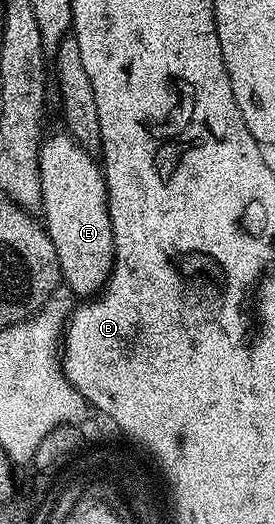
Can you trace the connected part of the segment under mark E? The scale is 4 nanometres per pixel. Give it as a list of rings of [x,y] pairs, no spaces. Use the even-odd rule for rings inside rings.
[[[66,131],[54,133],[45,138],[42,142],[42,150],[38,152],[38,162],[40,163],[40,187],[42,188],[42,207],[41,216],[44,218],[46,233],[52,239],[52,247],[56,247],[56,259],[60,259],[60,271],[65,288],[69,290],[75,298],[89,299],[102,292],[106,281],[110,277],[110,272],[114,266],[114,240],[112,239],[112,219],[108,211],[108,195],[106,194],[106,174],[99,162],[96,160],[95,154],[90,153],[82,148],[79,141],[75,141],[73,137]]]

